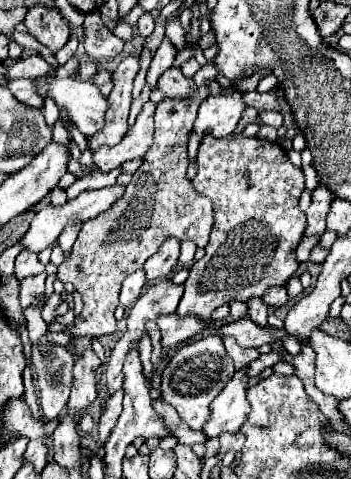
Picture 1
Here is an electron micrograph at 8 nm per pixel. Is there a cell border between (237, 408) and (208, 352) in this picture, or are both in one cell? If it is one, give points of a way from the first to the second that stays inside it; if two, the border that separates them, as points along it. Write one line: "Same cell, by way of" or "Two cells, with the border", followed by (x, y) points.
Two cells, with the border (202, 430), (208, 422), (208, 417), (211, 415), (211, 402), (223, 391), (227, 382), (231, 381), (236, 369)

